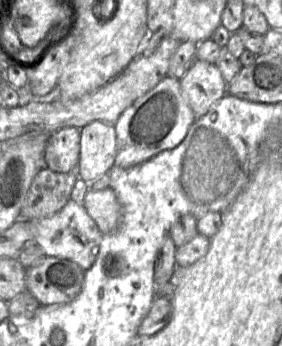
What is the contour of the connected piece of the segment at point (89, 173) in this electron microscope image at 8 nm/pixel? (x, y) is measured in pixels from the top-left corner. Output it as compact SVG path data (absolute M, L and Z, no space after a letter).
M92 121L80 129L78 177L92 183L114 166L117 137L114 124Z

